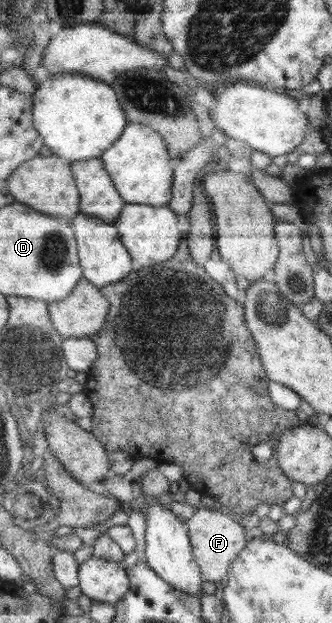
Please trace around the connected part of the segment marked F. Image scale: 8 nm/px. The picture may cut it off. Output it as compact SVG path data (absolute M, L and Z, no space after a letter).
M205 507L203 509L196 510L187 522L188 532L190 533L191 543L194 549L195 559L198 561L200 568L202 569L202 576L205 581L212 581L216 583L228 577L228 573L231 569L231 562L237 559L237 556L246 548L248 544L246 531L247 526L240 524L240 518L221 509L220 507Z

